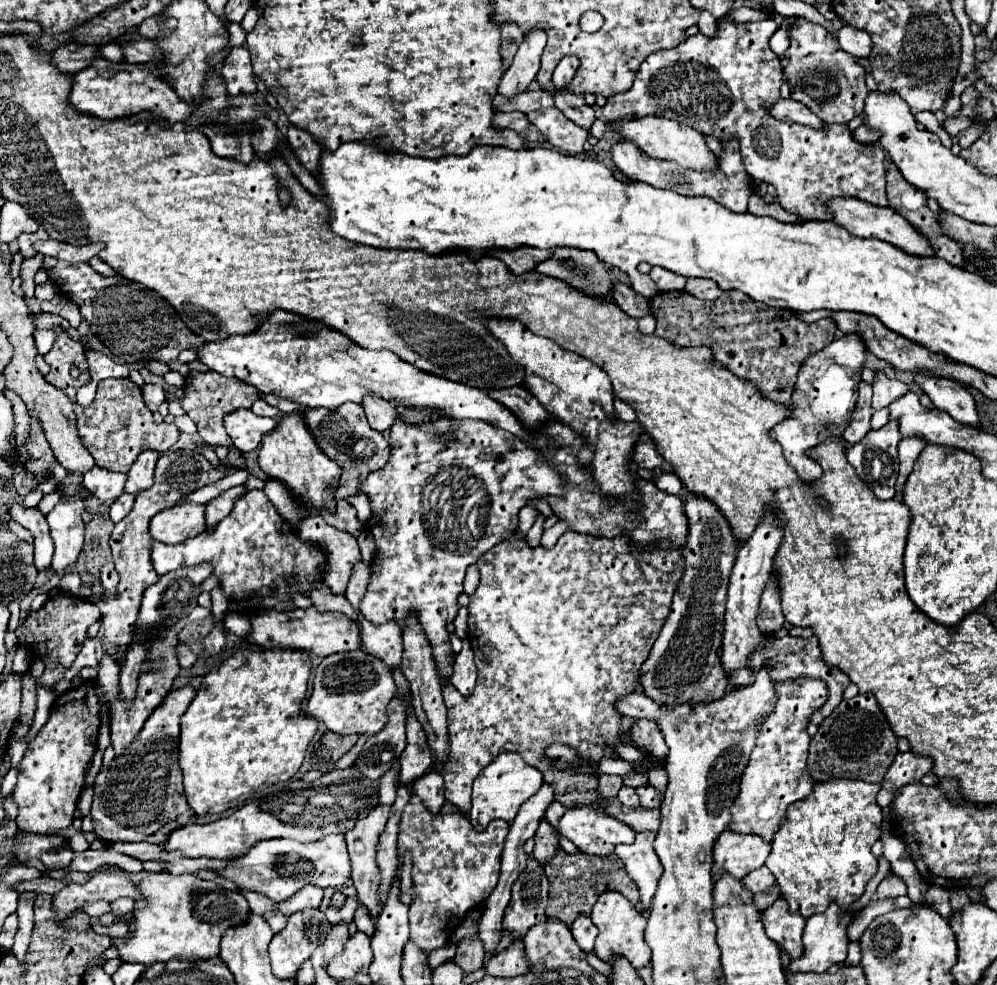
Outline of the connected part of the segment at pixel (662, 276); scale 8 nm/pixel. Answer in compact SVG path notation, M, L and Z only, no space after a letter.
M654 266L652 272L650 272L652 280L656 282L656 286L662 290L662 292L670 292L670 290L684 290L686 286L686 278L680 276L680 274L672 274L670 270L664 270L660 266Z

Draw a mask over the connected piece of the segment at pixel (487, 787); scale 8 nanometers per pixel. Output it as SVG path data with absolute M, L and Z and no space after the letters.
M502 752L498 754L492 764L488 764L474 780L474 790L472 790L472 810L468 814L472 826L476 830L484 830L492 820L500 818L506 822L512 822L520 810L520 806L532 796L536 794L536 790L540 790L540 786L544 784L542 774L526 764L518 754L514 752Z

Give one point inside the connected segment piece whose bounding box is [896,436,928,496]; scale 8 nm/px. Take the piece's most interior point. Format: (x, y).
(909, 449)

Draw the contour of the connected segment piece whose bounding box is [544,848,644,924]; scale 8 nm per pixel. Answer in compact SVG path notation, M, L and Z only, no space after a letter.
M562 848L546 862L546 876L550 880L550 900L546 906L546 916L558 918L566 924L572 924L578 914L590 914L596 898L606 890L620 890L636 908L644 912L644 906L638 900L638 888L632 878L626 874L622 860L612 852L608 856L590 856L590 854L568 854Z

